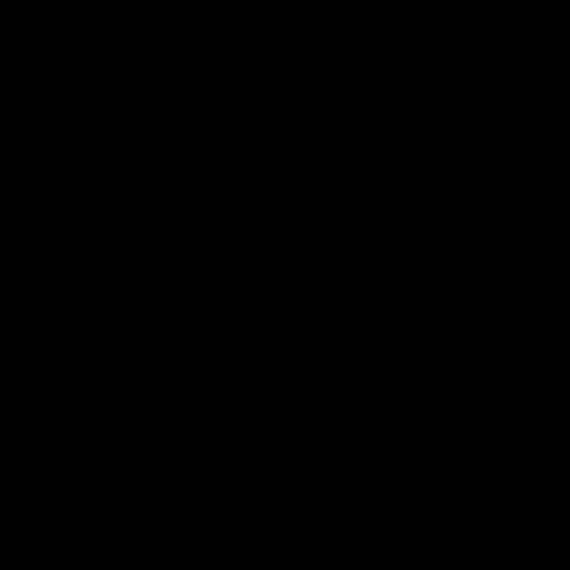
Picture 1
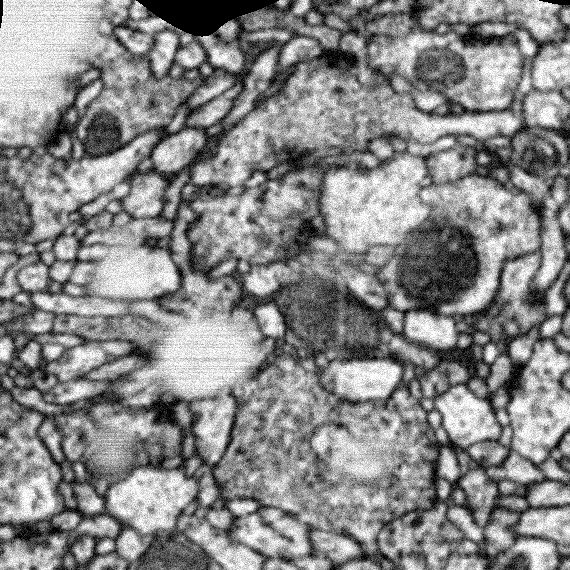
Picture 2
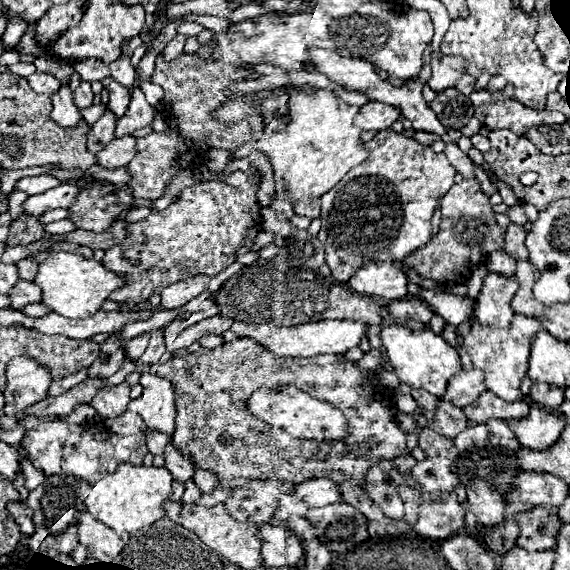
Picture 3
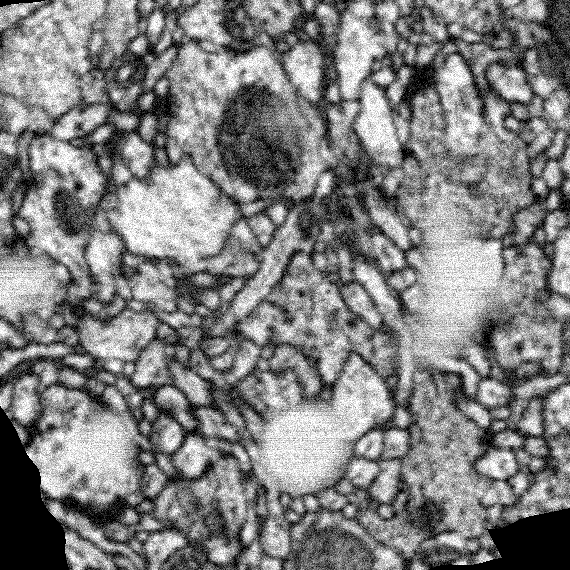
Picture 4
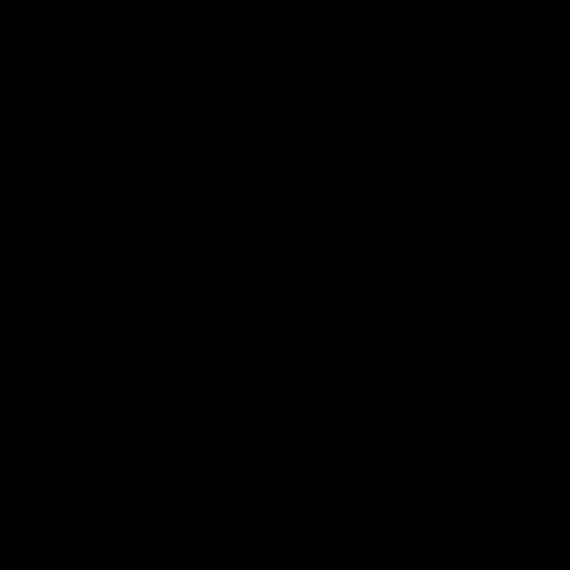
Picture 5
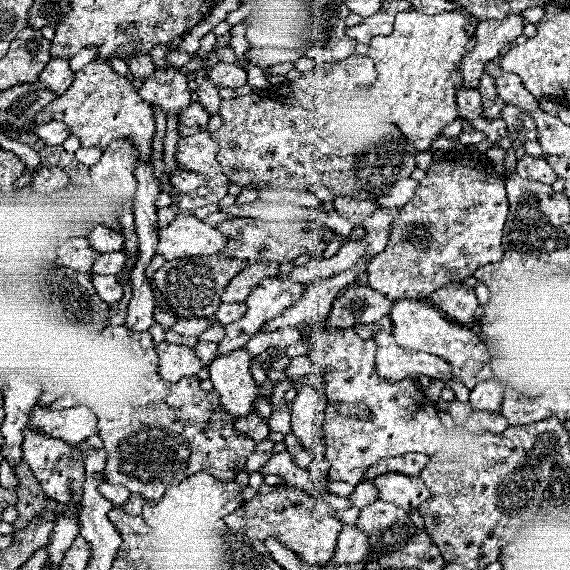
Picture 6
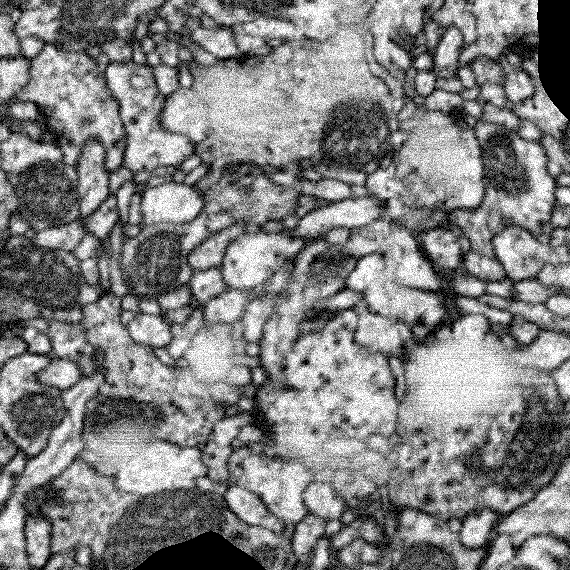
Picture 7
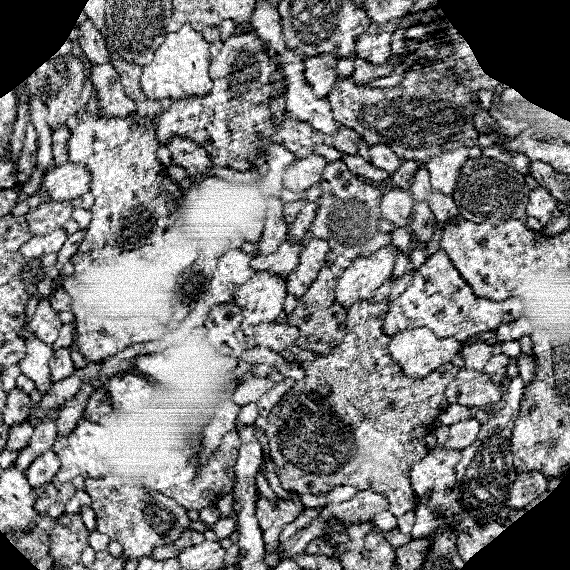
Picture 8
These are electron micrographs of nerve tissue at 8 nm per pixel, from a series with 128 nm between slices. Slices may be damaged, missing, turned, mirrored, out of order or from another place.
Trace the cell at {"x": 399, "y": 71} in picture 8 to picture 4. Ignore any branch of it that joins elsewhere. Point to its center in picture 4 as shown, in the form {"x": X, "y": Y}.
{"x": 525, "y": 322}

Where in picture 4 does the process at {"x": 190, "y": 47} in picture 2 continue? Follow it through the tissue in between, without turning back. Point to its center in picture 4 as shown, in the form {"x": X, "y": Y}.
{"x": 166, "y": 433}

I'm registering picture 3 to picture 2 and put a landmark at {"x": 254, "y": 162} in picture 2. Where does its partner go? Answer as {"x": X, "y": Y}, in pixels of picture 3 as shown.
{"x": 179, "y": 178}

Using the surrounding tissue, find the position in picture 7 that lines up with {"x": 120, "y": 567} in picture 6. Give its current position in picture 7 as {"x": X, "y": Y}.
{"x": 78, "y": 527}

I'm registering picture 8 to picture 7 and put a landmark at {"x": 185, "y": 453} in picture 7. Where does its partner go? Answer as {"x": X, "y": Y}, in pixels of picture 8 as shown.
{"x": 180, "y": 93}

